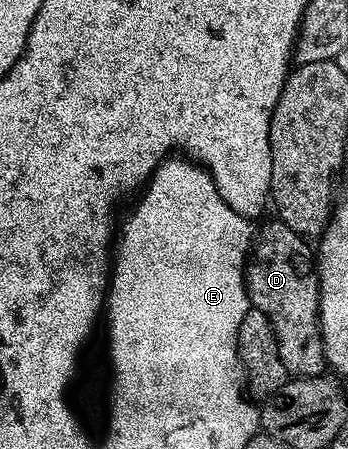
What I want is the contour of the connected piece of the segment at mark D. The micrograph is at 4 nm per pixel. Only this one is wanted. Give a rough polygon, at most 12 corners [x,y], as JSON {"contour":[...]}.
{"contour":[[279,219],[247,261],[290,378],[326,372],[321,282]]}

